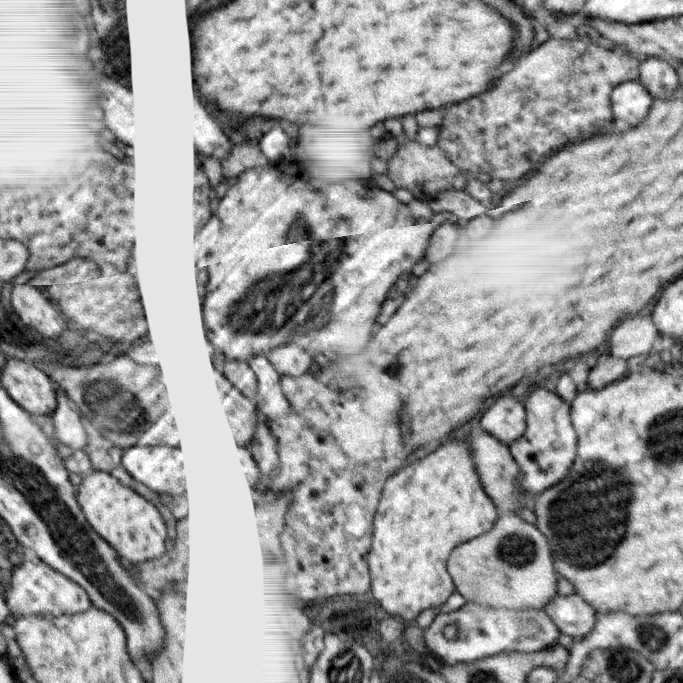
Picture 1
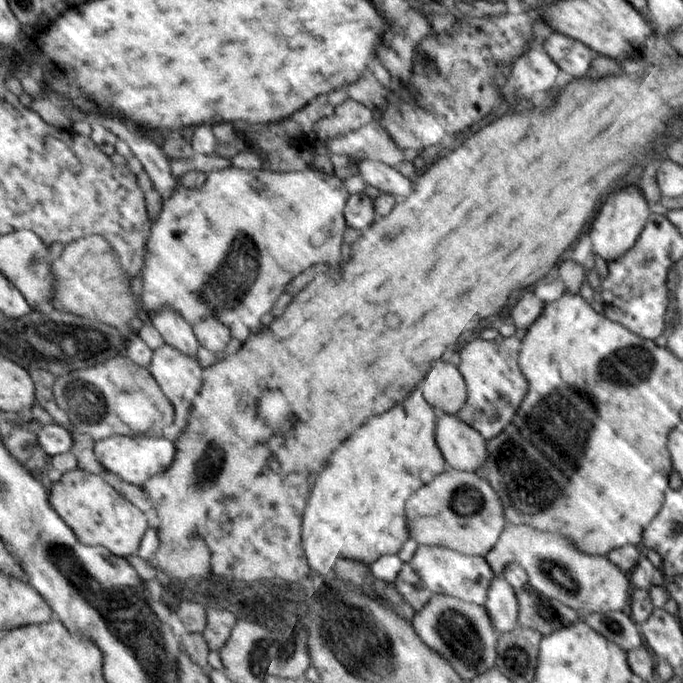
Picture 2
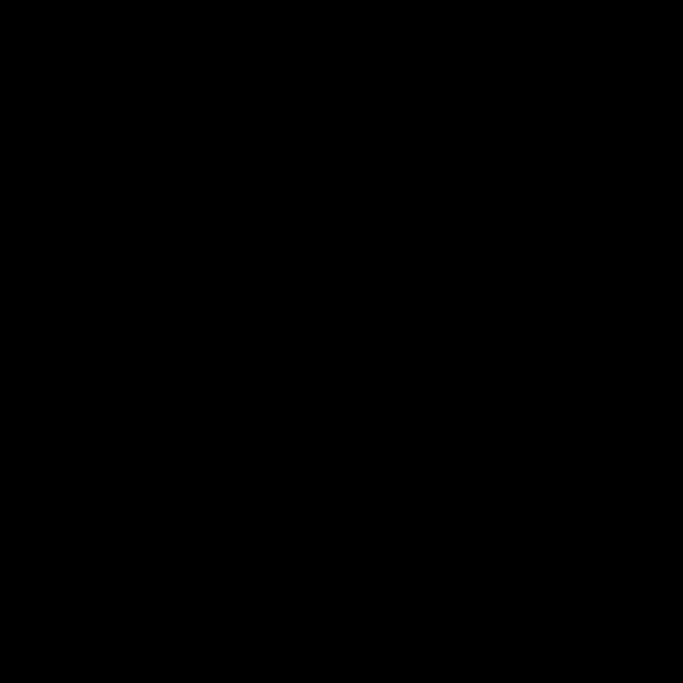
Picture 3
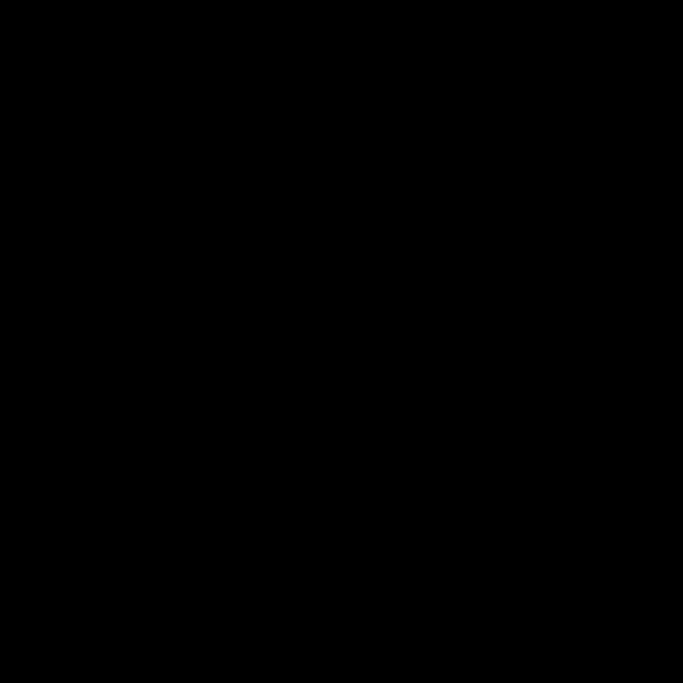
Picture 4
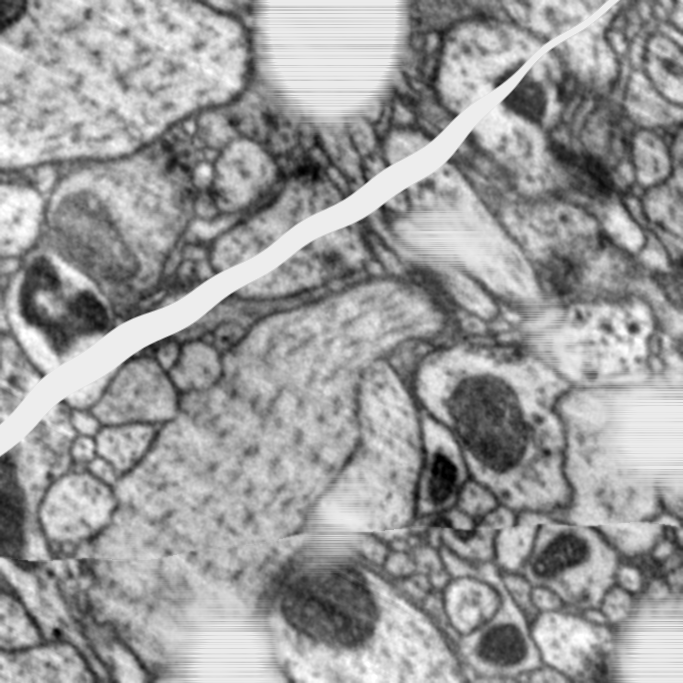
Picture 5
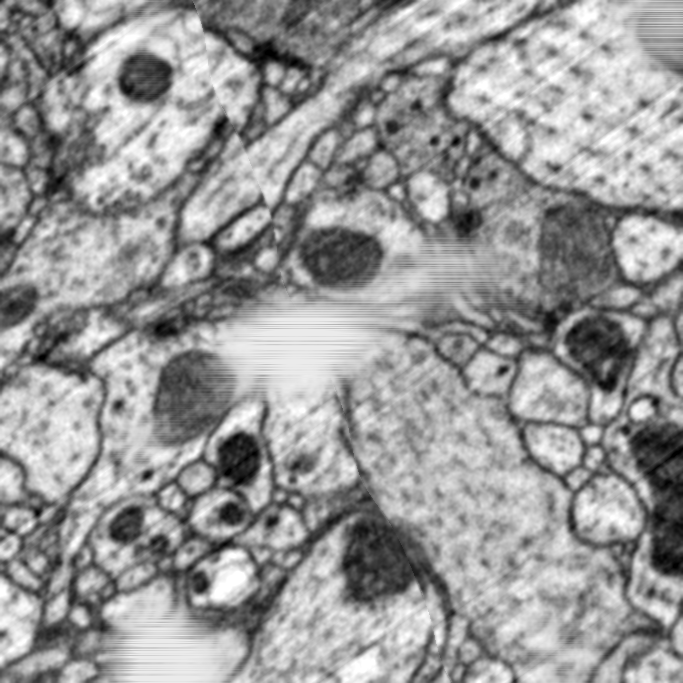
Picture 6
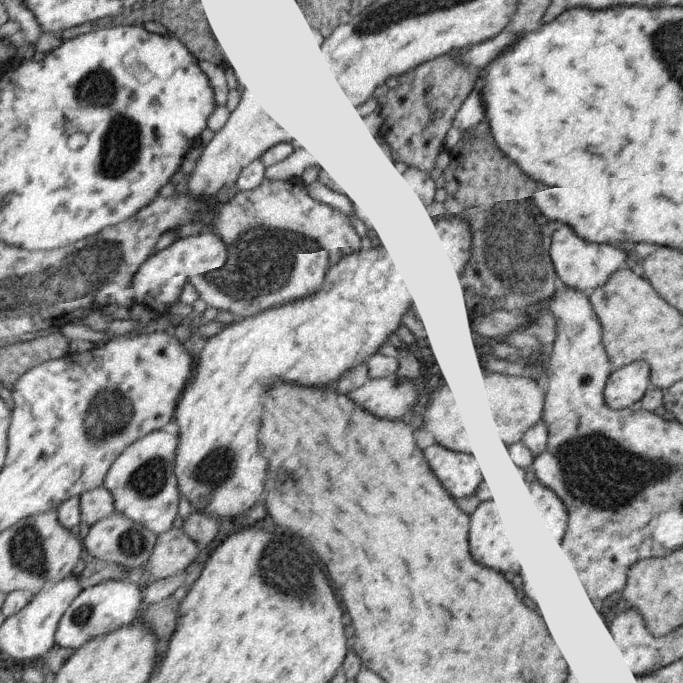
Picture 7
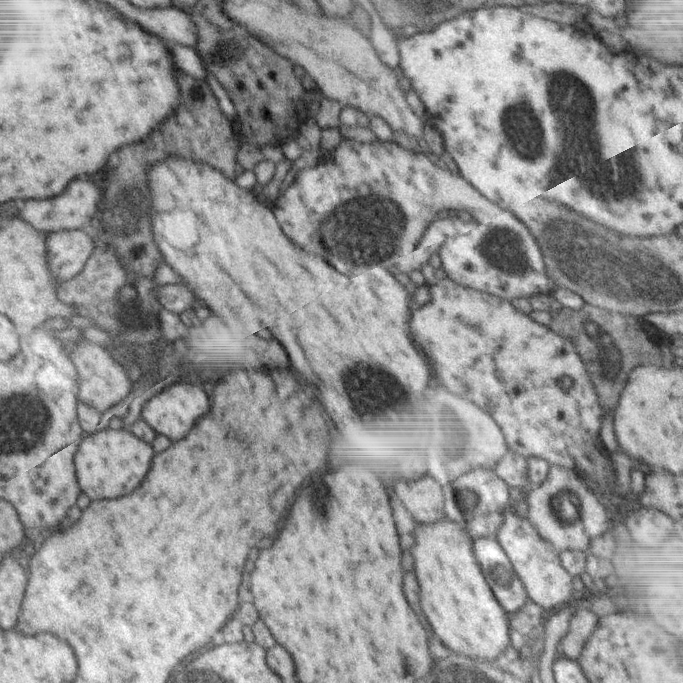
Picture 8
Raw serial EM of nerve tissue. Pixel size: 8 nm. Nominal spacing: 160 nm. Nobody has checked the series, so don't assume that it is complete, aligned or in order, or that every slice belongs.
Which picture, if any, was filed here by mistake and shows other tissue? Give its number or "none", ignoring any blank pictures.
none

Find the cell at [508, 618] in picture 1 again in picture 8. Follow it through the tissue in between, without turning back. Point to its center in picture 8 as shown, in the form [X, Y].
[506, 585]

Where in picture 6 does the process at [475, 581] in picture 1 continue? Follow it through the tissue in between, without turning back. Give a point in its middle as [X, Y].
[218, 515]

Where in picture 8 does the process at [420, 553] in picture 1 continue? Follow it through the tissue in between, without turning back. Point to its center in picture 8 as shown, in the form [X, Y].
[343, 317]

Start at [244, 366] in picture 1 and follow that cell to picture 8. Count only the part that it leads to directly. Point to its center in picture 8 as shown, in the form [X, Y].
[261, 354]

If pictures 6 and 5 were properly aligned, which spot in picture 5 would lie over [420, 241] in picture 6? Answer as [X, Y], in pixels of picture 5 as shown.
[247, 222]

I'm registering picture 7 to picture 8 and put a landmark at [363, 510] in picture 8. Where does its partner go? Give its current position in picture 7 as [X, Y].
[243, 557]

